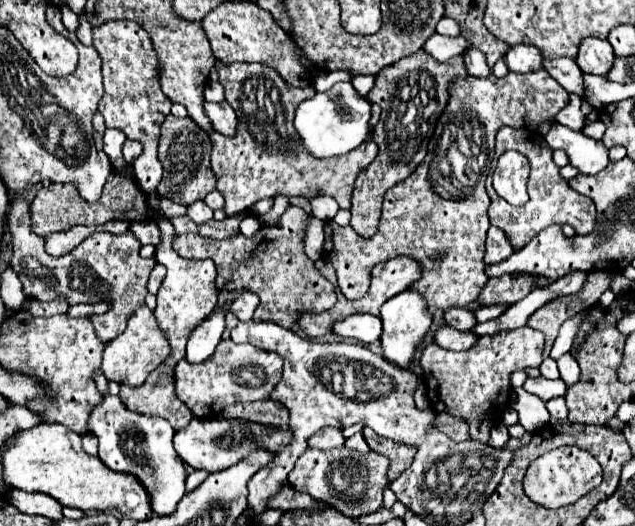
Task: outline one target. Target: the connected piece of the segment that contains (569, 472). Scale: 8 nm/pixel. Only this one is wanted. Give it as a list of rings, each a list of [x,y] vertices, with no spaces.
[[[573,445],[557,447],[553,451],[537,457],[529,465],[527,475],[525,475],[525,493],[535,503],[549,507],[549,509],[557,509],[557,507],[575,503],[579,497],[587,495],[591,489],[601,485],[601,475],[603,475],[601,465],[589,451],[577,449]]]

